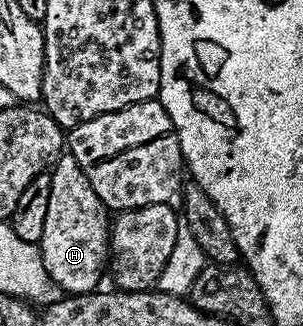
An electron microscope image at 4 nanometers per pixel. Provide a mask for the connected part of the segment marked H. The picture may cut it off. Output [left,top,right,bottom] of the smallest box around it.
[39,152,111,295]

